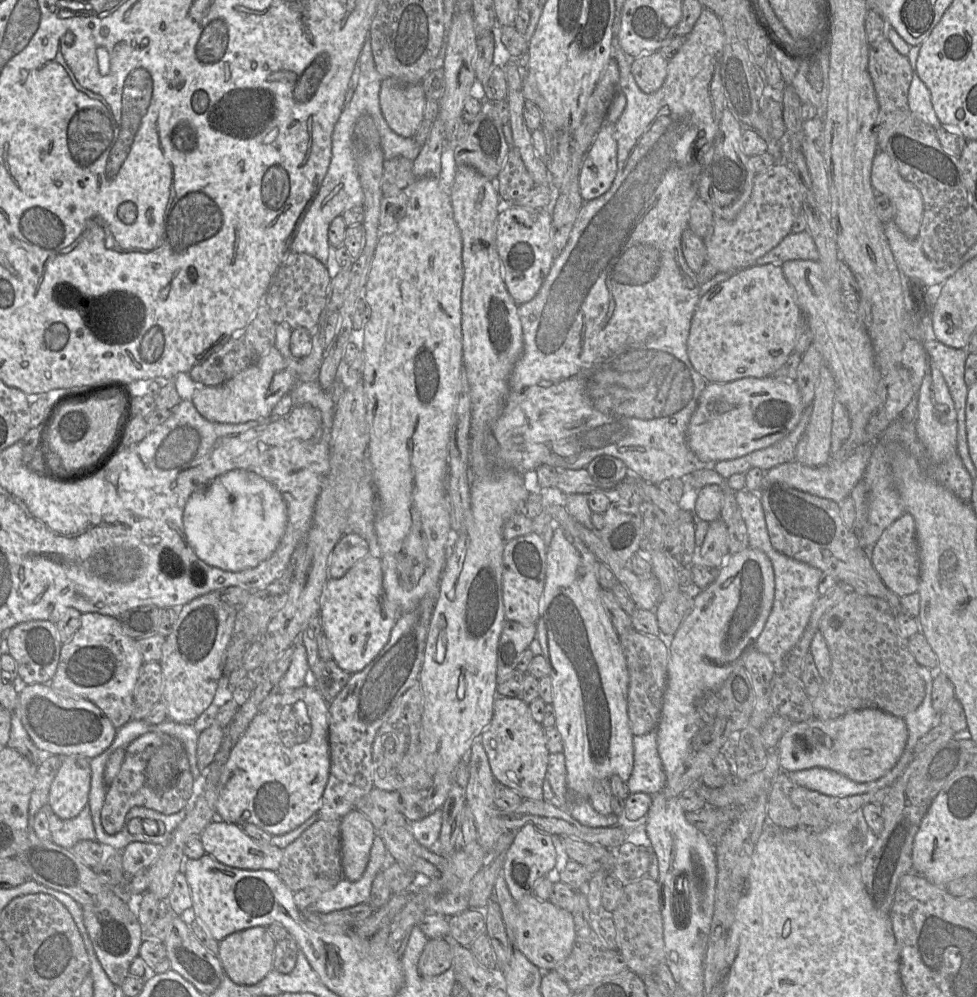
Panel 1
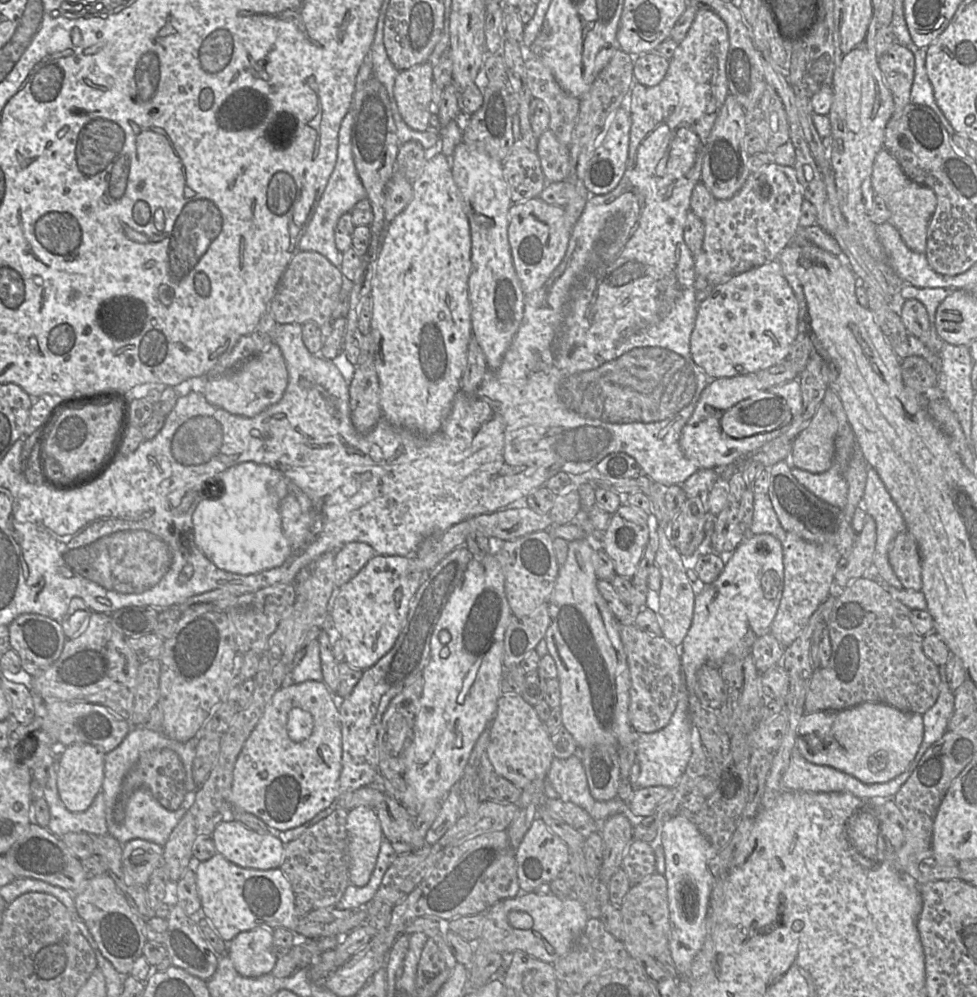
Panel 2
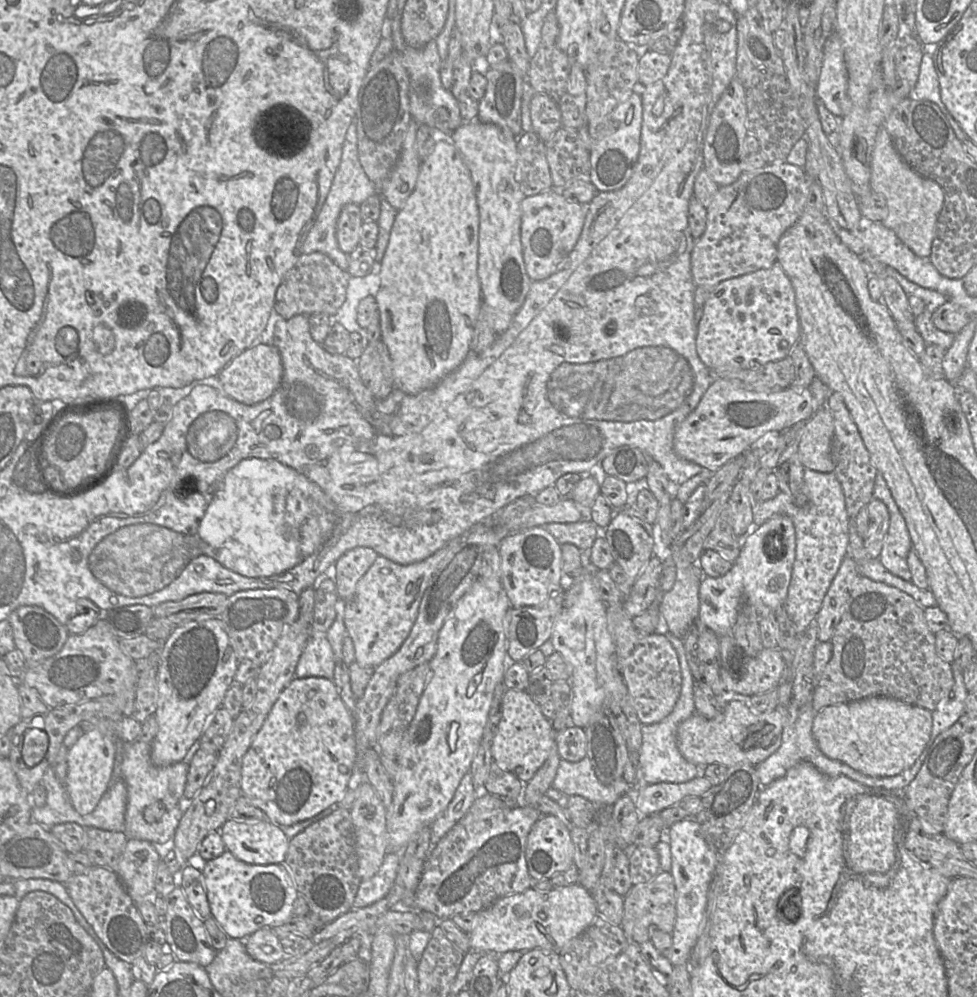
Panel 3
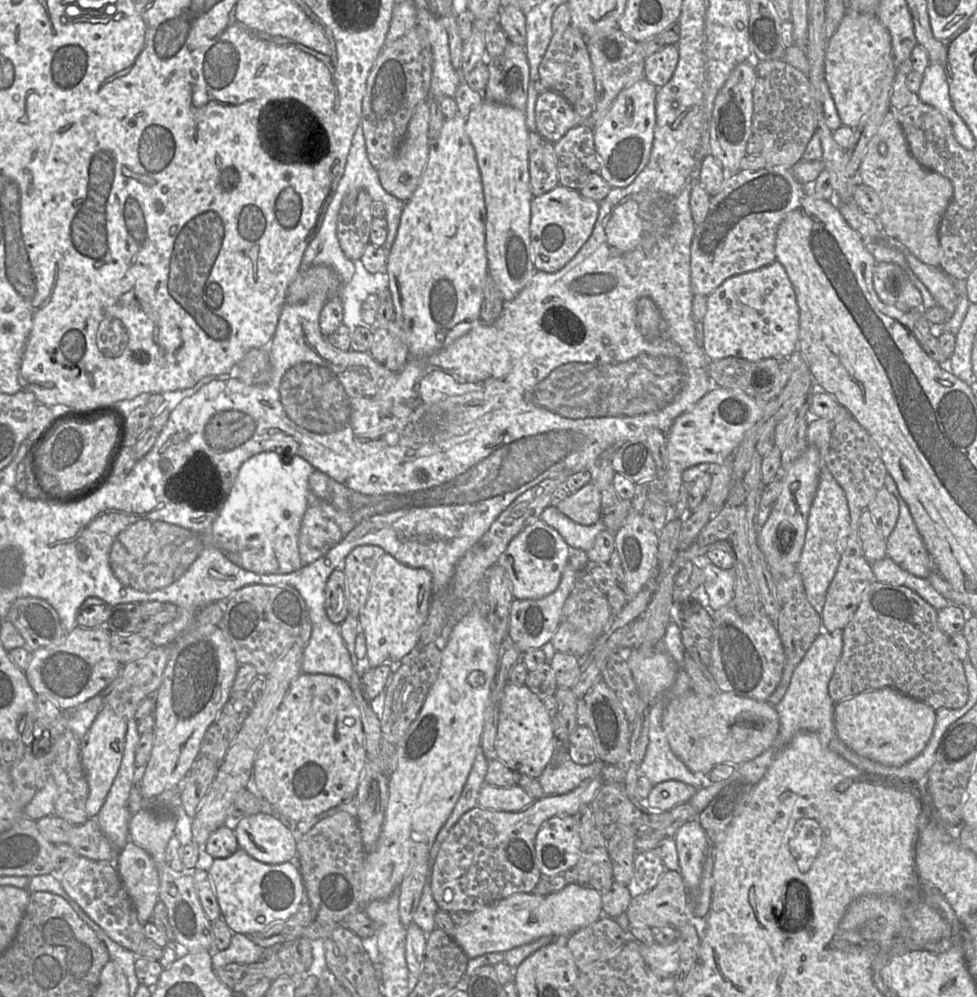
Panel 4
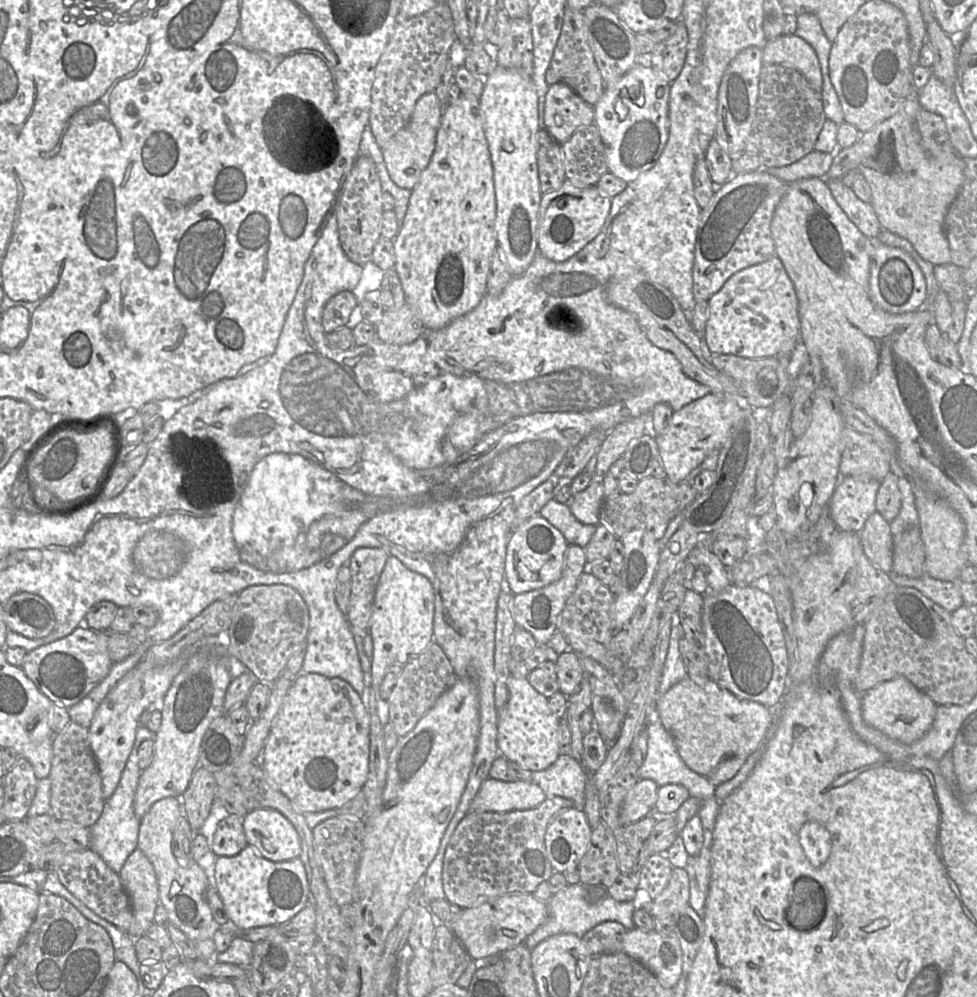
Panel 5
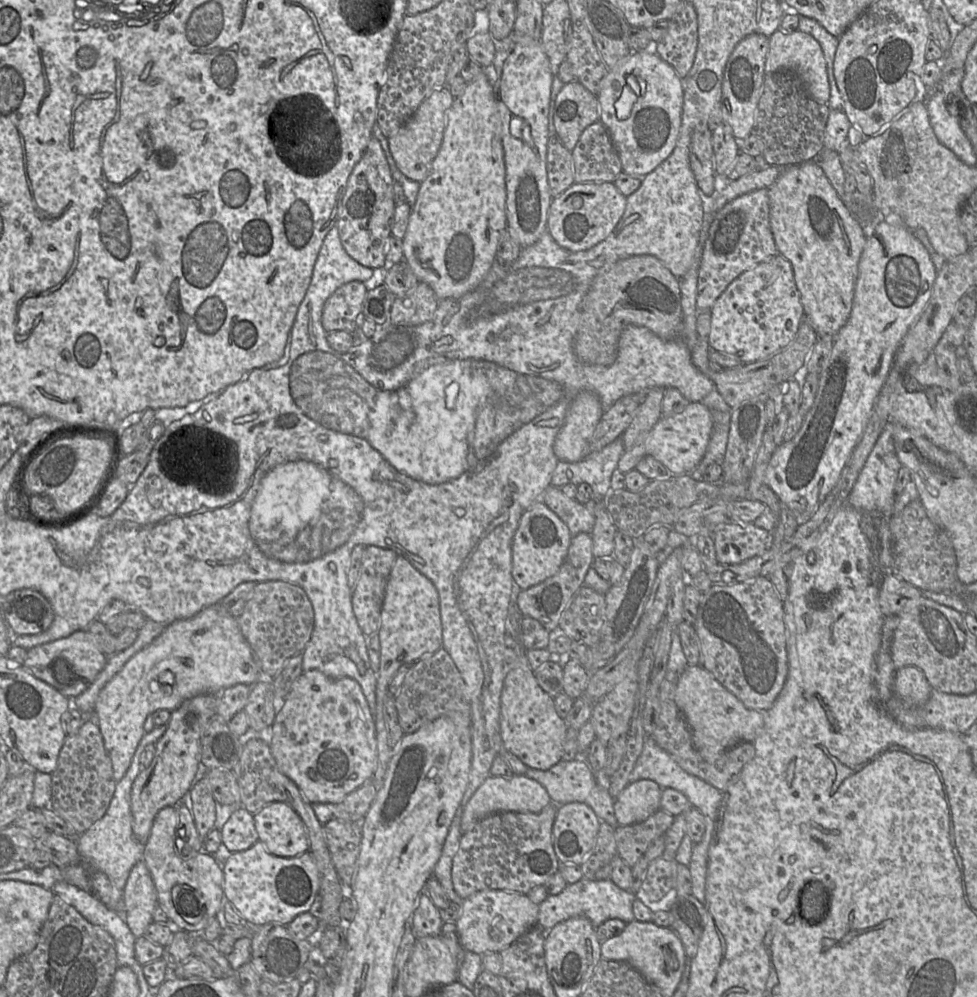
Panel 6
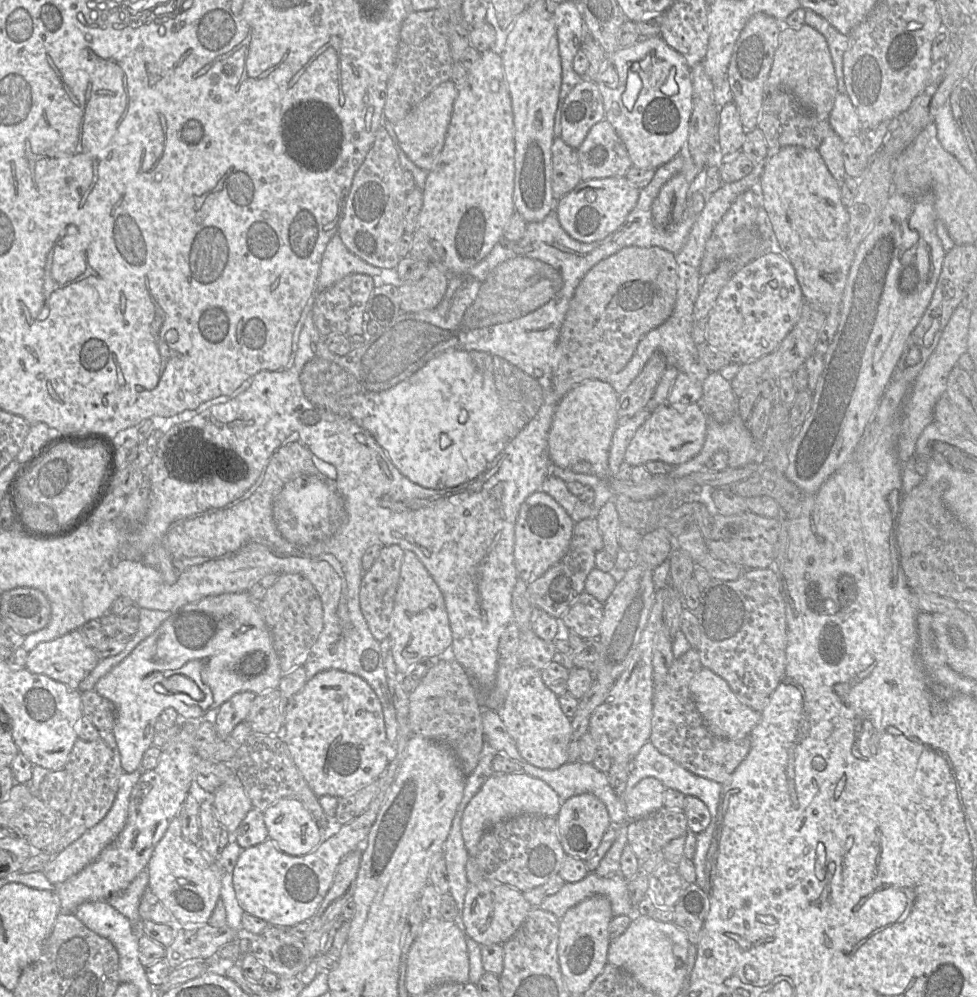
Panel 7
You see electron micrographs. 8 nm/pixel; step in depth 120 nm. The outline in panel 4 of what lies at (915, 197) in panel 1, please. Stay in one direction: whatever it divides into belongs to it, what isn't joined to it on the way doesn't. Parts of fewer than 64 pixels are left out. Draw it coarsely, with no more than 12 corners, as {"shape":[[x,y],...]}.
{"shape":[[890,110],[858,181],[884,237],[939,266],[948,178],[912,156]]}

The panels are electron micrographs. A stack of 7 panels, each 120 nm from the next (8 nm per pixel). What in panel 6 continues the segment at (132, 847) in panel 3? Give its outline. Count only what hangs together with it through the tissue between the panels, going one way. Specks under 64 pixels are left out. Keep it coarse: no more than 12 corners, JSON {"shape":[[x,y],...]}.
{"shape":[[145,861],[131,869],[124,920],[136,938],[145,934],[158,904]]}

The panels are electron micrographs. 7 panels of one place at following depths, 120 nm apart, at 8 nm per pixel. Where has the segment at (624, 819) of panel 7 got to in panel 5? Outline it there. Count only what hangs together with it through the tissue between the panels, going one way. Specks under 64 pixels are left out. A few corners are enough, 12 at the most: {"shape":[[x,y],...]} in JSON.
{"shape":[[560,755],[531,772],[547,798],[566,798],[583,810],[589,772]]}

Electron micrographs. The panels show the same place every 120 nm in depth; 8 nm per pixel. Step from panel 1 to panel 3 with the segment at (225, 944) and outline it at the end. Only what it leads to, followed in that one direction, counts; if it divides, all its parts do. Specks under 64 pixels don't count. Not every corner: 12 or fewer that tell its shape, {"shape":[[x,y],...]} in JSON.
{"shape":[[262,928],[244,938],[247,953],[272,965],[285,958],[280,939]]}

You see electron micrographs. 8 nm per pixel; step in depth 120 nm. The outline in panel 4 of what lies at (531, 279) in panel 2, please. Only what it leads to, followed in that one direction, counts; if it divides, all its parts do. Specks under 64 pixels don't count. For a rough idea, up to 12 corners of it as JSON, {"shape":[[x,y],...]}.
{"shape":[[562,185],[530,205],[534,267],[555,273],[588,241],[600,203]]}

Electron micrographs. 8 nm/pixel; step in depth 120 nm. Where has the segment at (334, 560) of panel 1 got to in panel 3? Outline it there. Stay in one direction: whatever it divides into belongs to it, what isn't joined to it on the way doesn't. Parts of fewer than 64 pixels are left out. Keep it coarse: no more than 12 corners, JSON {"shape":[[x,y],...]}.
{"shape":[[357,547],[334,564],[342,601],[350,601],[359,580],[378,557]]}

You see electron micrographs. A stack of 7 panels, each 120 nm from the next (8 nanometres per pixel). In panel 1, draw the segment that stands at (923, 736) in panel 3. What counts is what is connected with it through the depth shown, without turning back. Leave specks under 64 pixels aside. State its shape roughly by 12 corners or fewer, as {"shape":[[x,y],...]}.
{"shape":[[870,707],[790,723],[783,772],[858,782],[901,757],[904,719]]}

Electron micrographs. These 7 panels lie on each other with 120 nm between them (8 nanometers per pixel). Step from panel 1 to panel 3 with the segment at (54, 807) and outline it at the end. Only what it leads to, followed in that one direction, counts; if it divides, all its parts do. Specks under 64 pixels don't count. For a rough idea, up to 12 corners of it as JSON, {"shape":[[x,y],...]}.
{"shape":[[90,727],[68,750],[65,789],[80,815],[109,787],[116,744]]}

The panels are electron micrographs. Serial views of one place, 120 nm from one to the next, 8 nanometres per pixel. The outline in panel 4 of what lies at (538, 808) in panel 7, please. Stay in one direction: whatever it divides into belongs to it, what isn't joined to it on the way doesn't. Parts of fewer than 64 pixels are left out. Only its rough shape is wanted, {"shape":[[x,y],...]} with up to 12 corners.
{"shape":[[485,784],[479,806],[519,812],[535,799],[517,784]]}

